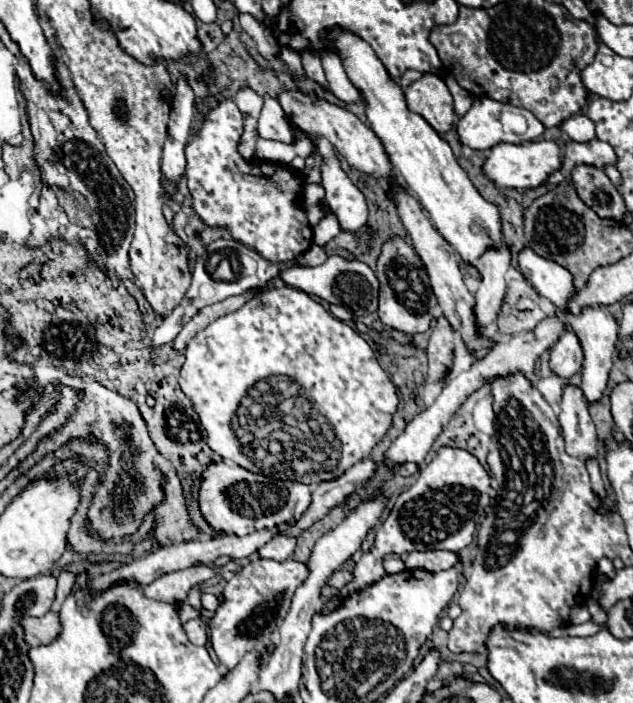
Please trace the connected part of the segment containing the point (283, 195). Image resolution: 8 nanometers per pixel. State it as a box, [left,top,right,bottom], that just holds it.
[185,99,313,263]

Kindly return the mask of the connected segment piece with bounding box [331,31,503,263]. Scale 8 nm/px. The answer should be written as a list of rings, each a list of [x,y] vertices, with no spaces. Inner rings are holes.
[[[333,31],[331,39],[351,83],[363,93],[371,129],[385,145],[393,167],[403,177],[409,191],[415,193],[421,205],[429,211],[445,241],[457,249],[465,263],[475,263],[475,259],[491,245],[503,245],[497,207],[479,195],[467,173],[459,167],[449,143],[443,141],[421,115],[407,109],[401,87],[387,75],[373,49],[351,33]]]

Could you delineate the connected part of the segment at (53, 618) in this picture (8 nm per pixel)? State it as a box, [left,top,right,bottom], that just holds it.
[21,611,61,647]

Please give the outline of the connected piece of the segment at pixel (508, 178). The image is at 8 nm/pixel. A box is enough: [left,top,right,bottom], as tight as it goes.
[483,141,565,189]

